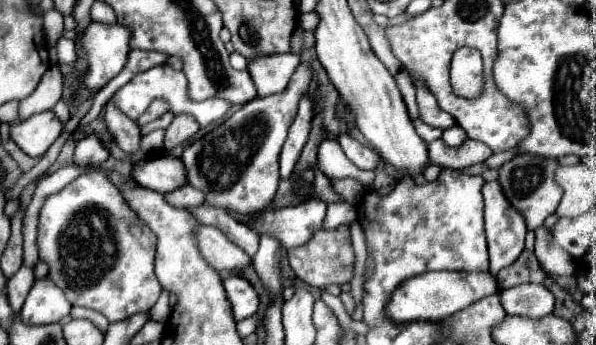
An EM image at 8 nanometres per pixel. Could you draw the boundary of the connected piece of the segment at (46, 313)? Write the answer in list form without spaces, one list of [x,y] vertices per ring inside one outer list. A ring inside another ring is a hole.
[[[43,277],[31,287],[25,305],[21,307],[21,319],[27,325],[59,323],[69,315],[71,303],[65,299],[63,289],[53,279]]]

